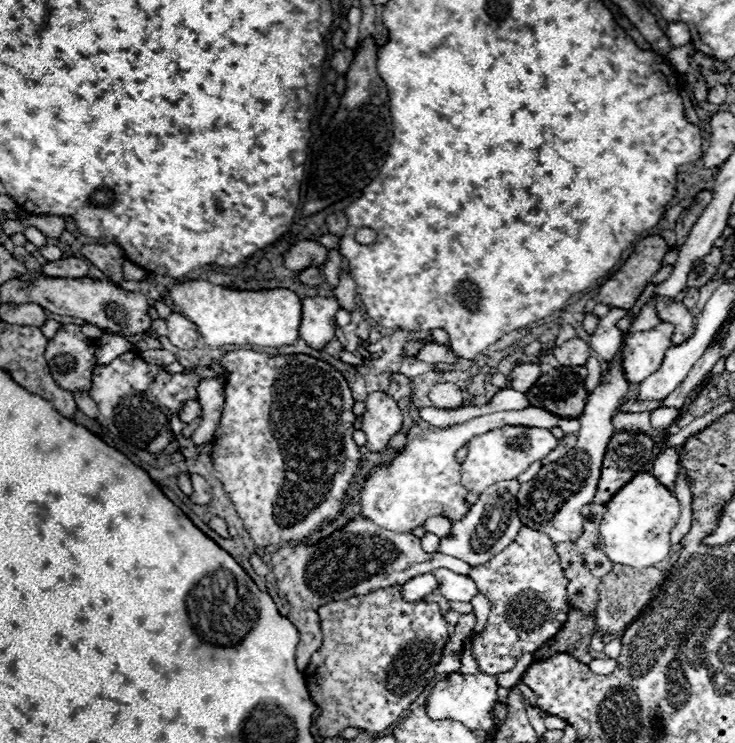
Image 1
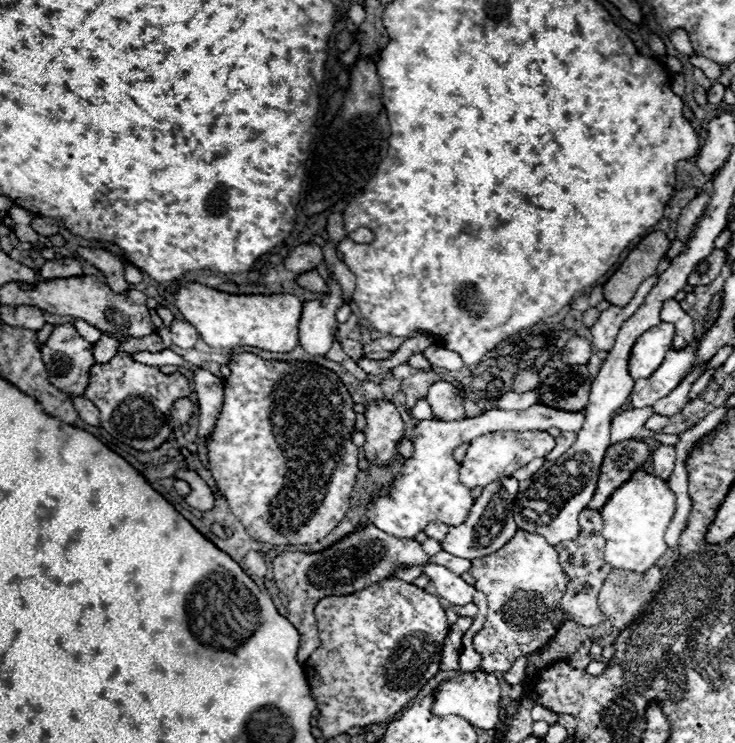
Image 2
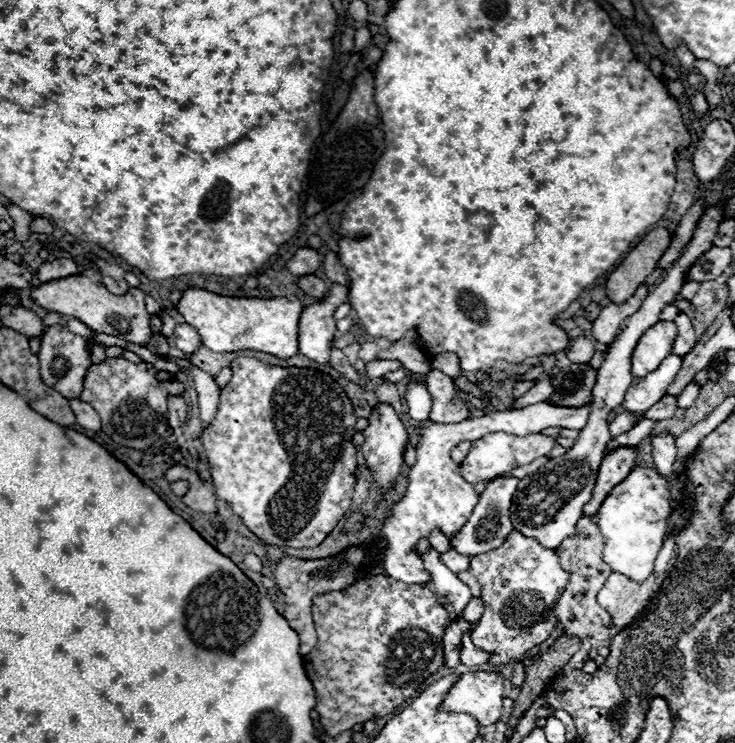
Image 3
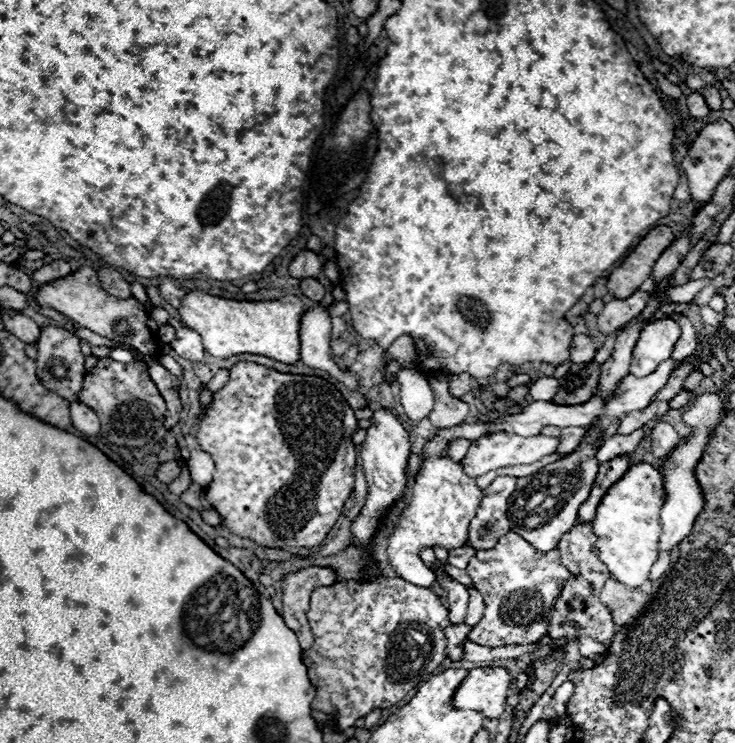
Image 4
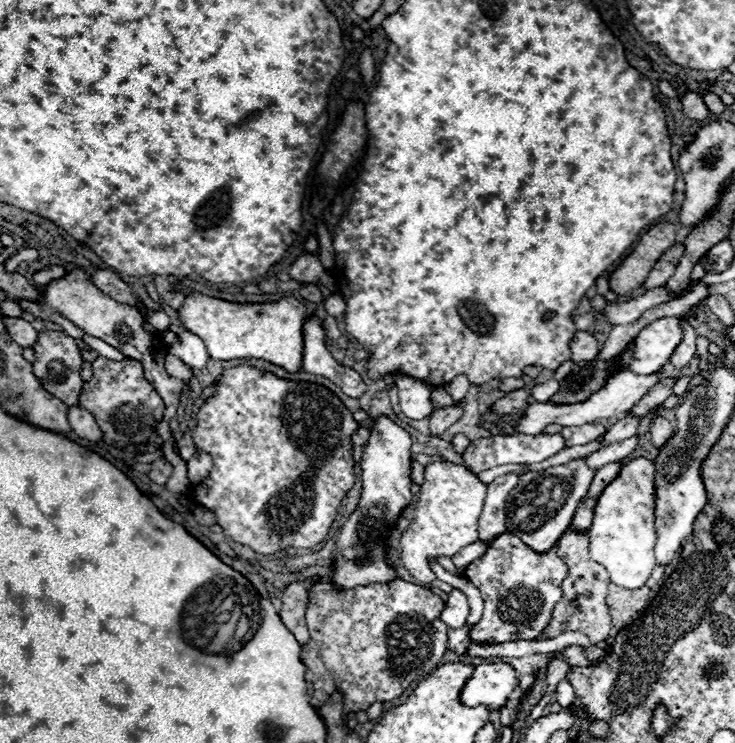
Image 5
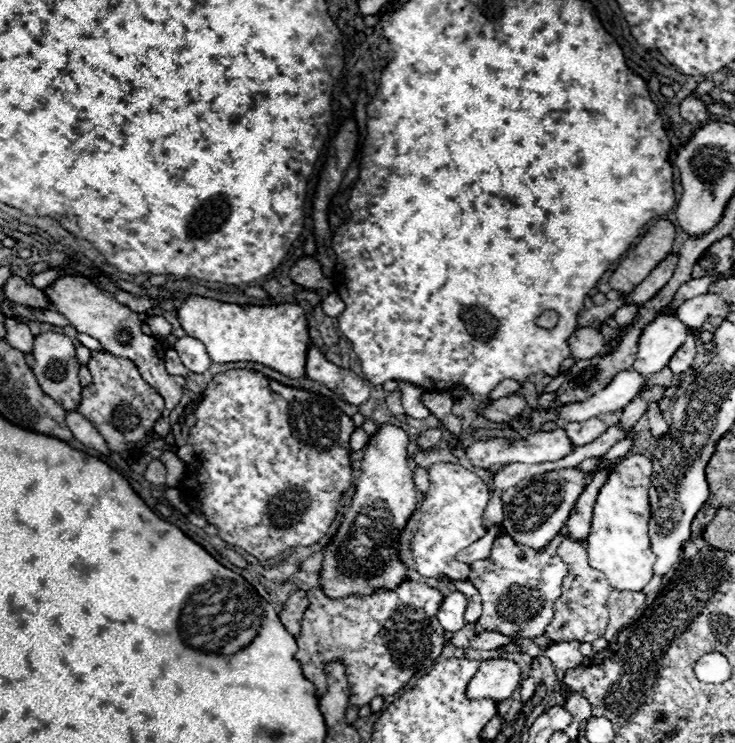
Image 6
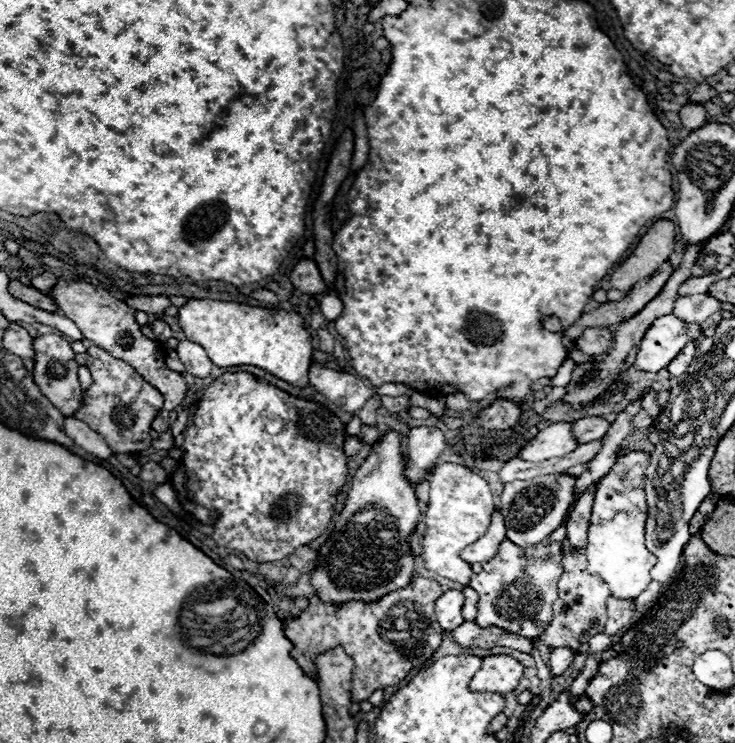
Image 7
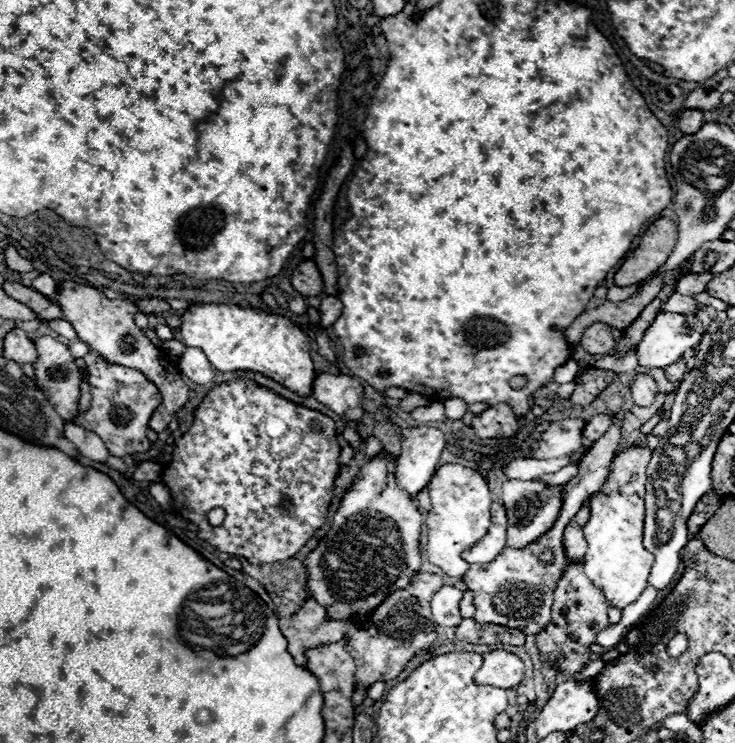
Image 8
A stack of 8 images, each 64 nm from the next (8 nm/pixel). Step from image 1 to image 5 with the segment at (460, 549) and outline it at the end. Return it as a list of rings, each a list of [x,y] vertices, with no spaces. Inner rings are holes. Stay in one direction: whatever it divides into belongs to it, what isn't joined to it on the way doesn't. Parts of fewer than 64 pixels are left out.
[[[518,474],[498,476],[488,484],[484,508],[478,518],[478,540],[492,544],[494,538],[506,532],[506,496],[518,484]]]

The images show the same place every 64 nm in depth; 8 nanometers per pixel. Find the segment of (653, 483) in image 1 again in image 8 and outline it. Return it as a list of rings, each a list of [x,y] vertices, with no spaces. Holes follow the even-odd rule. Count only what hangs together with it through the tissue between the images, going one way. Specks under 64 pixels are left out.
[[[628,448],[612,460],[610,474],[604,486],[592,496],[590,520],[584,528],[588,540],[588,550],[584,556],[584,572],[604,588],[608,604],[626,608],[632,604],[648,586],[650,568],[654,556],[642,546],[644,534],[644,484],[646,466],[650,462],[652,450],[648,448]]]

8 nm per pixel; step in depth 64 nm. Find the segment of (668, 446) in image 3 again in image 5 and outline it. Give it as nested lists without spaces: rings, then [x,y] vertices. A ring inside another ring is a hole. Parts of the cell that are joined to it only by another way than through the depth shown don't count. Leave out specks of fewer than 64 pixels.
[[[654,416],[650,422],[650,436],[652,436],[652,444],[660,450],[674,436],[674,426],[668,420]]]

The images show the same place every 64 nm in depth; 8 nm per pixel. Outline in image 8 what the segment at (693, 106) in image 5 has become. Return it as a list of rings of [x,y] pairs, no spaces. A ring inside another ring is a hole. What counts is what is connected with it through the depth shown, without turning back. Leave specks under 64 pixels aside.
[[[682,110],[678,114],[678,128],[684,134],[694,134],[702,124],[704,124],[702,110]]]

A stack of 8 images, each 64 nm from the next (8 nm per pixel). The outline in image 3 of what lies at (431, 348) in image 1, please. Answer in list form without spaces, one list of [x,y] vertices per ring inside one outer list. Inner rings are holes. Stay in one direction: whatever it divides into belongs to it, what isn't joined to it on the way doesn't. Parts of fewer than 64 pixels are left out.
[[[450,352],[438,354],[436,358],[430,358],[430,360],[432,360],[432,368],[444,372],[444,374],[450,376],[450,378],[456,378],[458,374],[462,374],[462,370],[460,370],[460,360],[458,360],[454,354],[450,354]]]

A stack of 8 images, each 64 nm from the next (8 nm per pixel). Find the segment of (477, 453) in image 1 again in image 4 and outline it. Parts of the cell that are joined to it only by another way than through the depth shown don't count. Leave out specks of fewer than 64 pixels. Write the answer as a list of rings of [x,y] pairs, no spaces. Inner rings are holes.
[[[496,432],[496,434],[488,434],[488,436],[474,440],[460,464],[470,478],[478,478],[478,476],[482,476],[490,470],[498,470],[498,468],[506,468],[506,466],[518,466],[518,464],[532,464],[532,462],[540,460],[542,456],[554,454],[558,444],[560,444],[558,438],[550,438],[550,436],[542,436],[542,434],[524,438],[524,436],[518,436],[518,434]]]

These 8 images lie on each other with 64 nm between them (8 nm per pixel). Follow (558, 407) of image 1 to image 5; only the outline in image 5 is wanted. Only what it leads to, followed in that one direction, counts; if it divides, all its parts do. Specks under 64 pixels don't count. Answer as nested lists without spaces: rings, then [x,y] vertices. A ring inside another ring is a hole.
[[[590,360],[572,366],[570,374],[560,380],[560,390],[552,396],[552,404],[576,404],[588,400],[606,382],[606,368],[612,360]]]

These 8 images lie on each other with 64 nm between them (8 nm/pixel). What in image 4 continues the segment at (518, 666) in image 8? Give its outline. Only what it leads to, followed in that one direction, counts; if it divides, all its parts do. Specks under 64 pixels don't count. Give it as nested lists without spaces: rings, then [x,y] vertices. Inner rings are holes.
[[[474,668],[454,692],[452,706],[458,710],[478,710],[484,718],[498,718],[506,704],[512,676],[504,668]]]

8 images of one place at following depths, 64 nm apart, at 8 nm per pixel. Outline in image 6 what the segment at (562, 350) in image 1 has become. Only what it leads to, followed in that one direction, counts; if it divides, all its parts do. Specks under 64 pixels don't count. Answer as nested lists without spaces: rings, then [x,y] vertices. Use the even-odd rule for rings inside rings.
[[[580,328],[570,336],[570,352],[576,360],[596,358],[606,352],[608,342],[594,328]]]

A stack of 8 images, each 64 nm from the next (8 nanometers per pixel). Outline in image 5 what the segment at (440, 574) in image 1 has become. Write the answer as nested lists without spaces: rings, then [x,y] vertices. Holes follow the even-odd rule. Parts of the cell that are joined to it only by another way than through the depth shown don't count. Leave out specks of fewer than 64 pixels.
[[[452,588],[446,600],[446,608],[442,612],[442,620],[448,624],[449,628],[461,628],[466,624],[466,616],[468,616],[466,594],[458,588]]]

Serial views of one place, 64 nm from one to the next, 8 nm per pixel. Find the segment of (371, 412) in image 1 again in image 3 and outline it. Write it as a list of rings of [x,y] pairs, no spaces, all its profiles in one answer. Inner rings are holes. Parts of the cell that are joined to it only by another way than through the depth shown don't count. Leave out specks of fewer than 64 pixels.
[[[378,404],[372,408],[372,414],[368,418],[368,426],[362,430],[364,434],[364,444],[362,444],[362,454],[366,458],[366,466],[376,474],[376,480],[384,486],[384,488],[392,488],[392,484],[398,478],[400,466],[402,466],[402,456],[404,456],[404,448],[408,444],[408,434],[404,424],[400,422],[396,410],[390,404]]]

